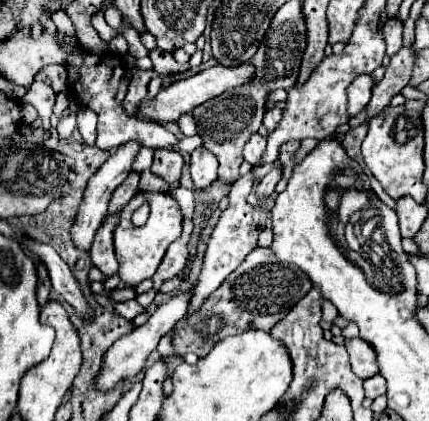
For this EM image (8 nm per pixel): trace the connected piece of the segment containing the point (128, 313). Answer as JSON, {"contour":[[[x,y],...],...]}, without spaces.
{"contour":[[[129,300],[129,302],[117,302],[117,304],[113,302],[113,310],[115,310],[115,312],[119,312],[121,316],[125,316],[127,320],[133,320],[137,314],[145,312],[145,308],[137,304],[137,300]]]}

